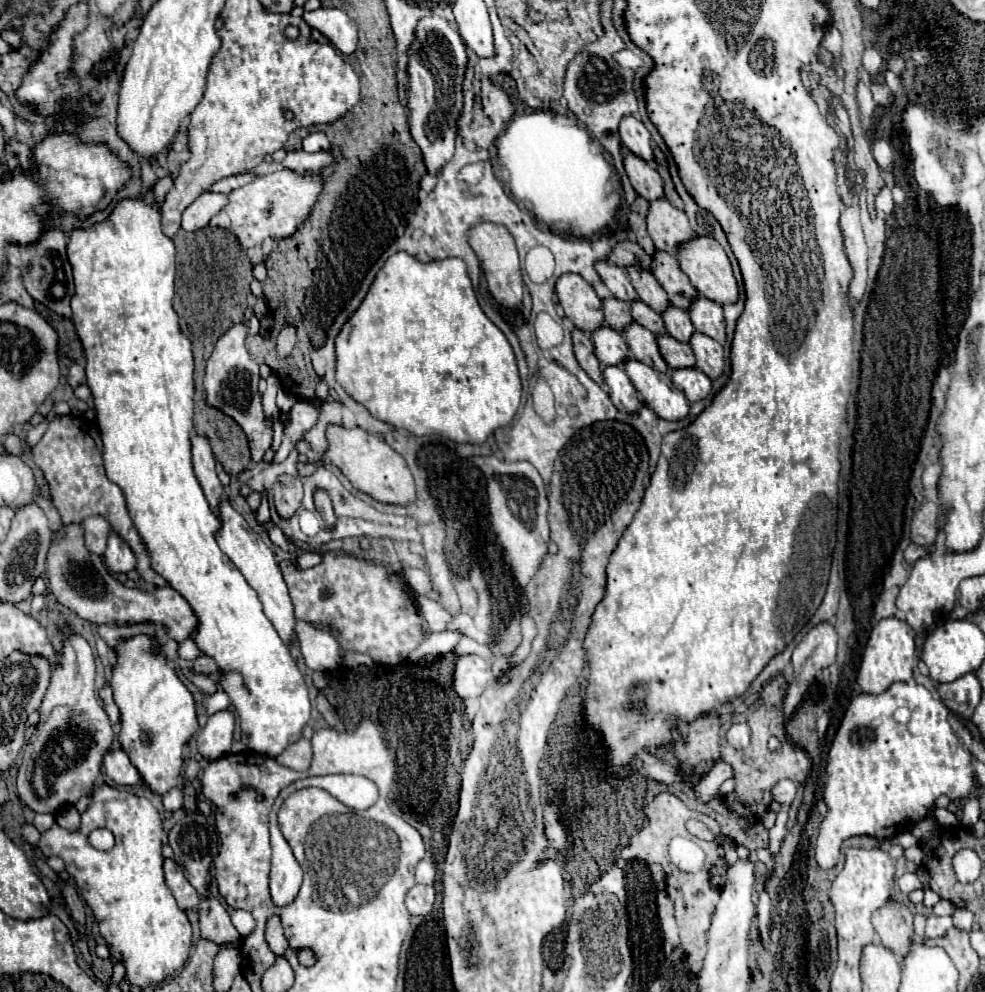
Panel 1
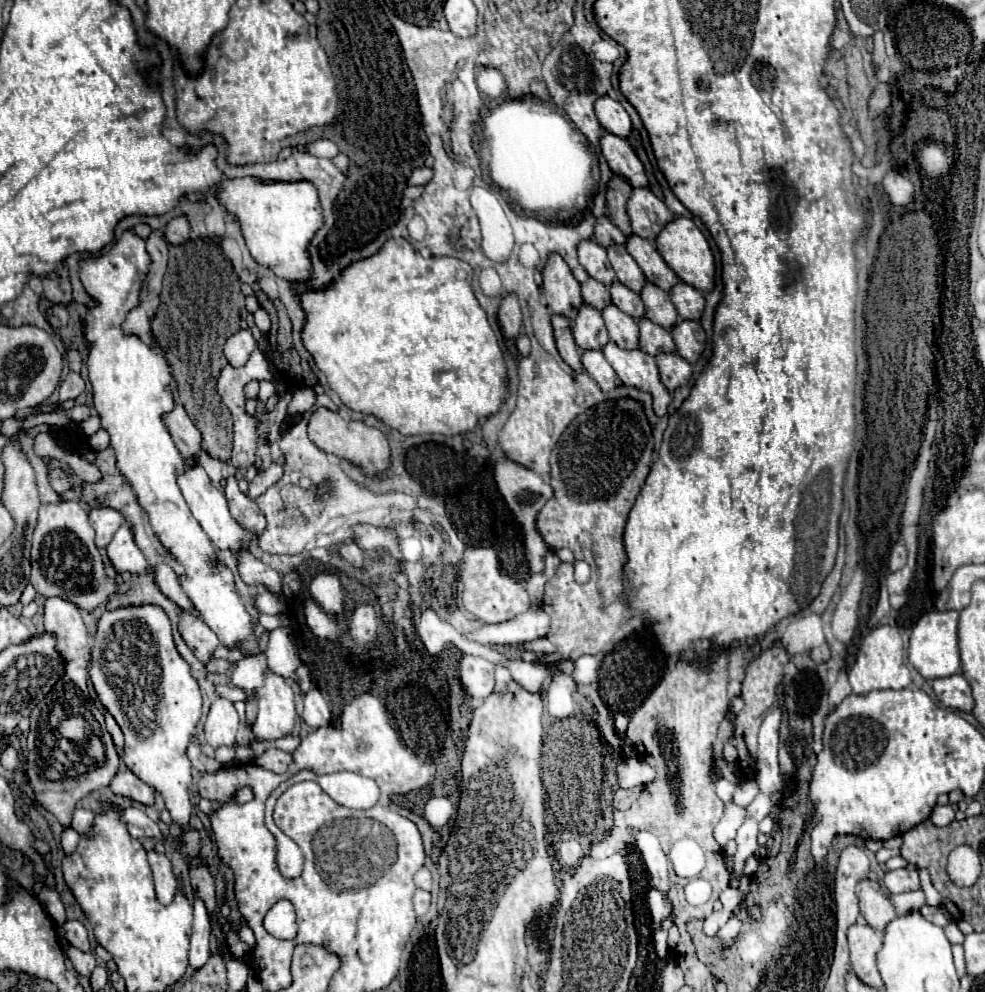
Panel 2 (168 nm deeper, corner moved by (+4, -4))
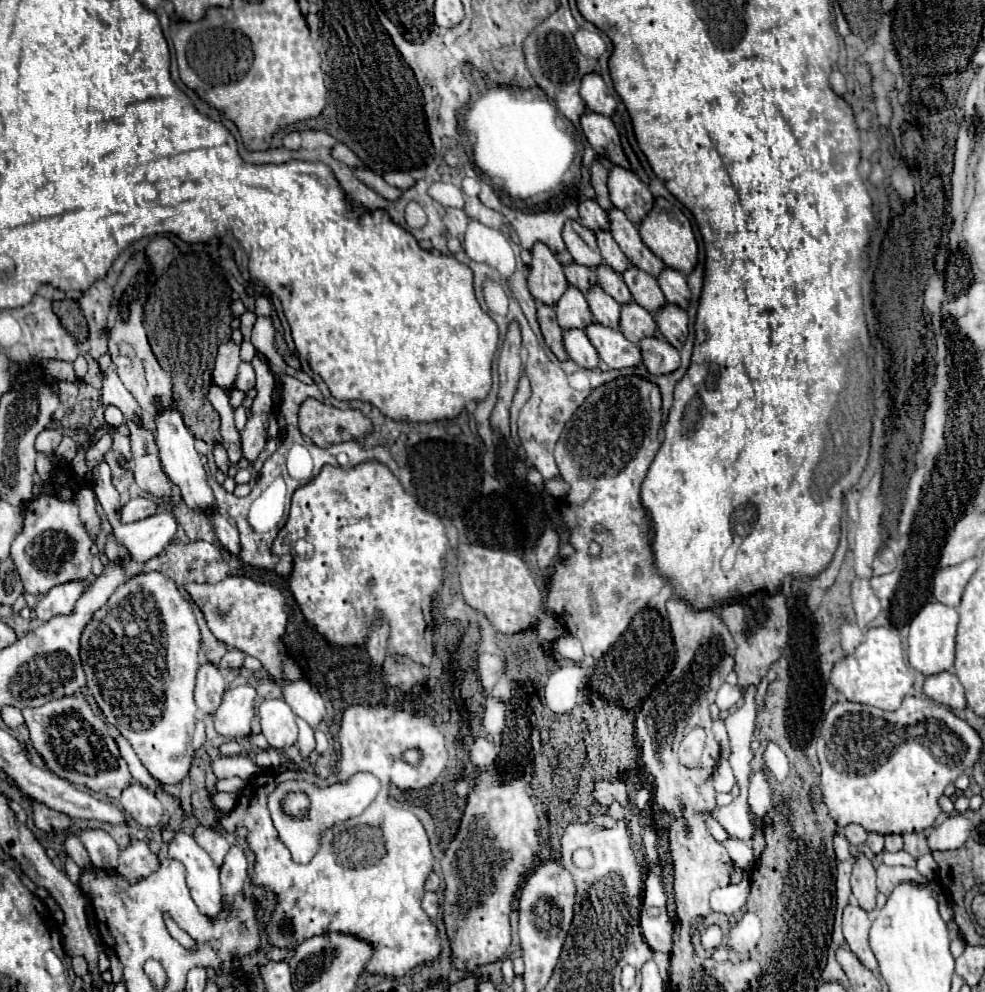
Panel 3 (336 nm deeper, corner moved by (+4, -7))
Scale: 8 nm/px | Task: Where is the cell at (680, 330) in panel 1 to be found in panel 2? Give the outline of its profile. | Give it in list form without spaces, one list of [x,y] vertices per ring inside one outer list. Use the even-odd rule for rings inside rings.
[[[646,280],[644,288],[640,292],[640,298],[644,300],[646,318],[650,318],[652,322],[660,324],[666,330],[670,330],[678,322],[678,312],[674,308],[668,292],[664,292],[662,288],[656,288],[656,284]]]

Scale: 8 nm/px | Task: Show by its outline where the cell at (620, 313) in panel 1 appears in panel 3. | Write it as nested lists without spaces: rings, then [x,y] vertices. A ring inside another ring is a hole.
[[[572,263],[572,265],[564,267],[564,273],[566,273],[568,283],[574,285],[574,287],[578,287],[582,293],[588,293],[588,289],[596,285],[596,273],[590,267]]]

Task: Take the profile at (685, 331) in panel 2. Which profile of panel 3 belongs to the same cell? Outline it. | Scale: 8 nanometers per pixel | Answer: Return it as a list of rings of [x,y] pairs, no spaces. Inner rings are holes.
[[[668,303],[658,311],[656,323],[658,323],[660,335],[670,345],[674,345],[676,349],[682,349],[682,345],[686,343],[686,337],[688,337],[688,315],[686,315],[686,311]]]

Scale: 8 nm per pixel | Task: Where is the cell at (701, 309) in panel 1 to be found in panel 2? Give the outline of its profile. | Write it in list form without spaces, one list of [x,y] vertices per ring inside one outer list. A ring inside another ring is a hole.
[[[678,282],[670,288],[670,298],[672,298],[672,304],[676,306],[680,318],[684,320],[700,320],[700,314],[704,310],[704,298],[702,294],[692,288],[690,284],[684,284],[684,282]]]

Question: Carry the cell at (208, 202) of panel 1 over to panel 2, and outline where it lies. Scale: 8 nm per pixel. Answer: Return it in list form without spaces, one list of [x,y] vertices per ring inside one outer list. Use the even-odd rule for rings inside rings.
[[[186,216],[170,220],[164,228],[164,240],[168,244],[182,244],[184,240],[188,240],[188,234],[190,234],[190,226],[188,226]]]

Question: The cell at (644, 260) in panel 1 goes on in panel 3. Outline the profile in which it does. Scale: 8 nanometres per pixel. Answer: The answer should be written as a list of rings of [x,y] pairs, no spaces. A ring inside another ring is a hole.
[[[586,199],[584,203],[580,203],[580,223],[594,233],[610,231],[608,213],[592,199]]]

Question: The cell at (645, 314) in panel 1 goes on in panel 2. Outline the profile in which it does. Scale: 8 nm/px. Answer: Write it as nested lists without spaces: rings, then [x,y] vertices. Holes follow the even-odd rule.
[[[614,282],[614,284],[608,288],[608,292],[610,292],[612,302],[614,302],[622,312],[630,314],[630,316],[636,318],[636,320],[644,316],[644,304],[642,304],[640,296],[638,296],[636,292],[632,292],[628,286],[624,286],[624,284],[620,284],[620,282]]]

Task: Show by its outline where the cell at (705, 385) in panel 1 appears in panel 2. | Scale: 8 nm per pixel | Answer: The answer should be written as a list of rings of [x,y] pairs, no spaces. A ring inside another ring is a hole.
[[[674,352],[656,354],[656,364],[660,370],[660,380],[670,392],[674,392],[678,386],[686,384],[692,378],[692,366]]]

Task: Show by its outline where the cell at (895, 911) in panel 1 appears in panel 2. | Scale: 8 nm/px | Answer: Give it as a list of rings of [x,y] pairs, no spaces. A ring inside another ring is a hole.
[[[860,880],[856,886],[856,896],[860,900],[862,918],[876,930],[884,930],[886,924],[898,916],[888,902],[886,890],[876,880]]]

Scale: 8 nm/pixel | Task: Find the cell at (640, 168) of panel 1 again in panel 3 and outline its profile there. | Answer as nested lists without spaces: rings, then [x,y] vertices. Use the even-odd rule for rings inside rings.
[[[586,111],[584,117],[580,119],[580,123],[582,123],[588,143],[592,145],[592,149],[598,155],[612,159],[612,163],[618,167],[630,169],[630,163],[628,163],[628,159],[622,151],[622,145],[620,145],[620,135],[618,135],[612,119]]]

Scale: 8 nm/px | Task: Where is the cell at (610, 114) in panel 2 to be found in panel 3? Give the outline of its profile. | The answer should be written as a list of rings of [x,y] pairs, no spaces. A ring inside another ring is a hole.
[[[592,73],[582,79],[580,95],[592,113],[600,113],[604,117],[612,117],[616,113],[616,99],[608,93],[606,83],[602,81],[600,75]]]

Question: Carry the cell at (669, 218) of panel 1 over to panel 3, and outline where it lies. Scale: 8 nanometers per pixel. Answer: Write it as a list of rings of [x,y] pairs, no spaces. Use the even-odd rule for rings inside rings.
[[[614,167],[608,175],[610,199],[616,209],[620,209],[636,227],[650,215],[654,207],[654,197],[632,171],[624,171],[622,167]]]

